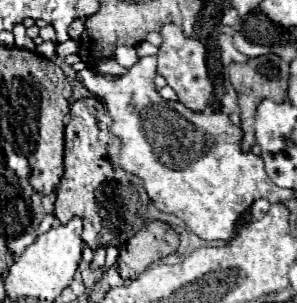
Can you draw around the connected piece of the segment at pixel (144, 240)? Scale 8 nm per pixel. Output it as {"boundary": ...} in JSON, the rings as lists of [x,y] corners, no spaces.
{"boundary":[[[150,220],[136,232],[124,246],[120,246],[118,272],[124,280],[138,278],[152,262],[166,258],[178,248],[178,234],[170,224],[160,220]]]}

